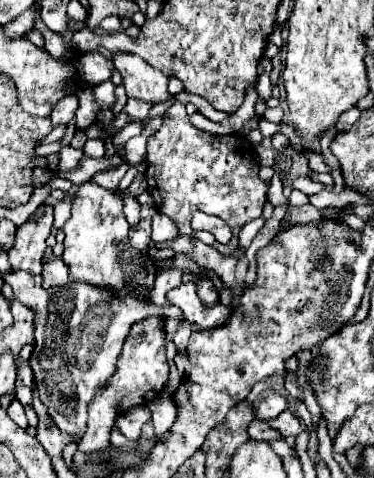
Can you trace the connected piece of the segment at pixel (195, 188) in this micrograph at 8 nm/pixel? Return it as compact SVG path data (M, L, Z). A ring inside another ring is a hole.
M175 101L172 106L165 112L161 131L151 135L147 139L147 183L149 183L149 193L155 199L157 211L167 215L179 229L179 235L185 237L195 237L199 241L203 241L205 245L215 247L219 253L229 255L231 251L237 249L239 241L239 231L247 221L253 221L257 217L261 217L263 207L265 207L265 193L267 193L267 185L259 179L259 169L261 165L255 161L253 157L253 145L245 135L239 133L231 133L231 135L209 135L197 127L193 127L189 123L189 117L186 112L184 103ZM195 211L203 211L207 215L215 215L221 217L233 233L233 239L227 245L221 245L213 233L209 231L193 231L191 229L191 217Z

